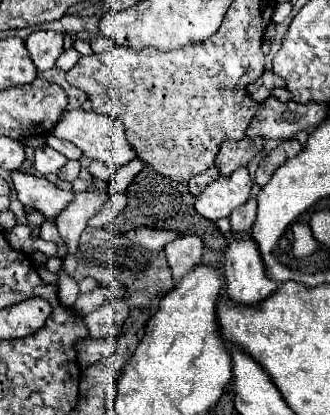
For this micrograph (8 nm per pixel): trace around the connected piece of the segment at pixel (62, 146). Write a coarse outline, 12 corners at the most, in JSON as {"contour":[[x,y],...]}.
{"contour":[[44,138],[46,146],[58,150],[68,160],[80,160],[80,152],[72,142],[56,138]]}

